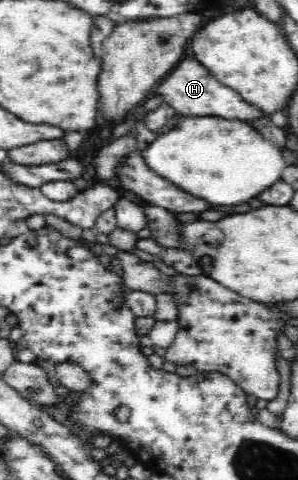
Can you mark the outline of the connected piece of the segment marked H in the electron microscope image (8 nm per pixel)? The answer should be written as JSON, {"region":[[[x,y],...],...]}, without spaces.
{"region":[[[185,58],[178,61],[174,71],[170,71],[162,81],[154,88],[154,95],[162,97],[163,102],[172,106],[178,115],[186,117],[222,117],[224,119],[236,119],[239,121],[257,121],[263,116],[262,110],[254,104],[248,104],[242,100],[242,96],[234,89],[228,89],[226,85],[218,83],[205,67],[194,58]]]}

